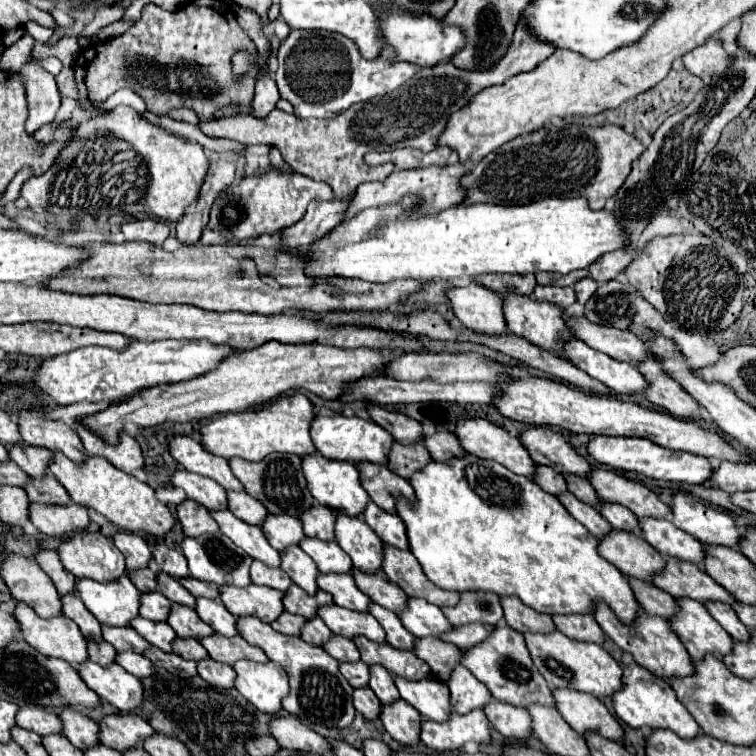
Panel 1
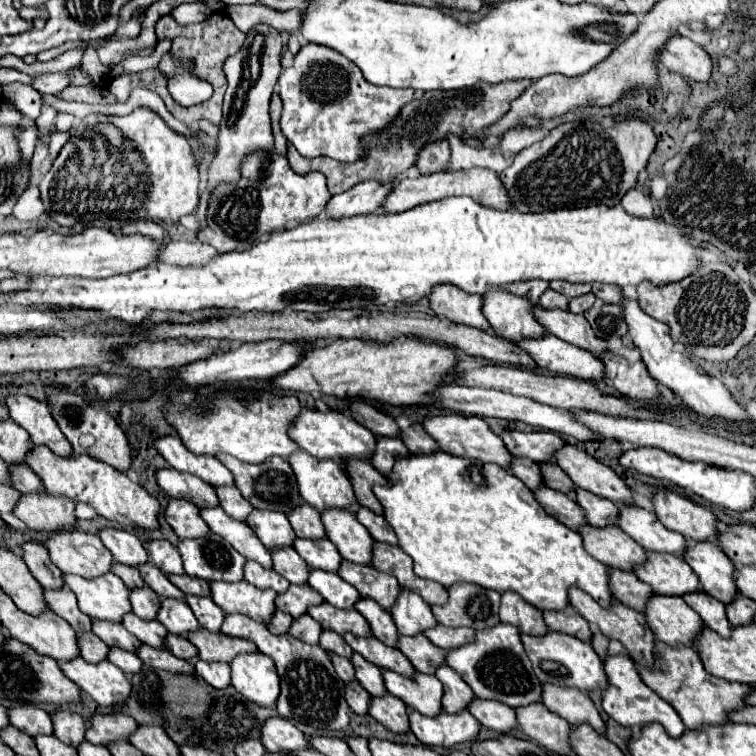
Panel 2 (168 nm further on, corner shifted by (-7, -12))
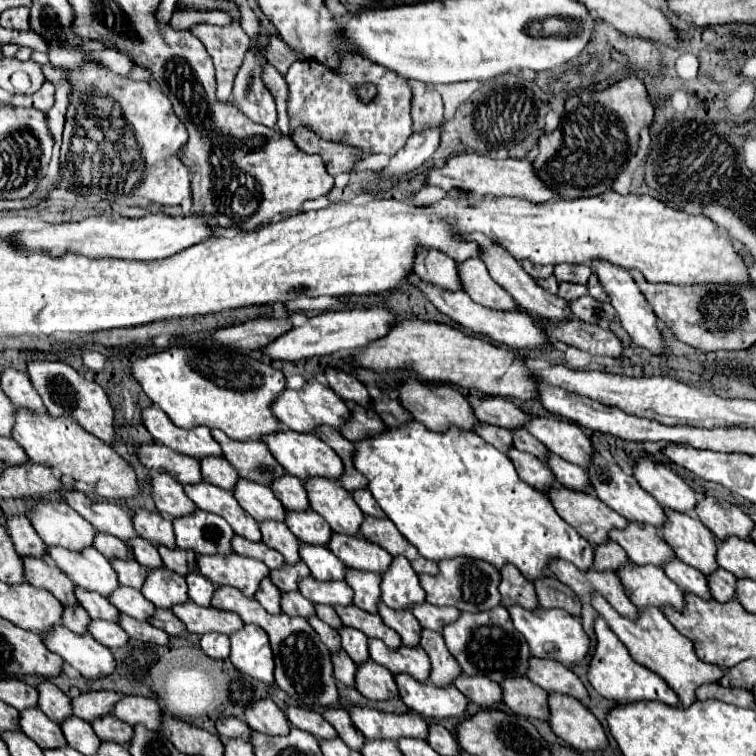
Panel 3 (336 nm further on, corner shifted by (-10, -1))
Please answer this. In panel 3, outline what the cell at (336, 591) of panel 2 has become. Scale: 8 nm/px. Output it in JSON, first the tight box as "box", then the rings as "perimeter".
{"box":[300,545,346,581],"perimeter":[[[300,545],[300,557],[312,571],[312,577],[318,581],[344,581],[346,579],[346,565],[330,553],[328,547],[322,545]]]}

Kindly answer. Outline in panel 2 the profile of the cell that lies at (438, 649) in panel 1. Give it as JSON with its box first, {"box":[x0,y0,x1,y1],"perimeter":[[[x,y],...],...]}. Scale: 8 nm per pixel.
{"box":[397,634,445,674],"perimeter":[[[423,634],[419,636],[399,636],[397,648],[409,658],[417,672],[433,674],[439,664],[445,662],[445,652],[433,646]]]}

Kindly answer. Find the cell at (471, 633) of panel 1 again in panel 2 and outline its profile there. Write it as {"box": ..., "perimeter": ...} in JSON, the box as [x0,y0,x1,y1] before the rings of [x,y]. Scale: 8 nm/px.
{"box":[425,624,475,650],"perimeter":[[[437,624],[435,628],[429,628],[425,632],[425,636],[431,640],[431,644],[435,644],[437,648],[443,648],[443,650],[447,650],[447,648],[451,650],[451,648],[471,642],[473,634],[475,634],[473,628],[445,628],[441,624]]]}

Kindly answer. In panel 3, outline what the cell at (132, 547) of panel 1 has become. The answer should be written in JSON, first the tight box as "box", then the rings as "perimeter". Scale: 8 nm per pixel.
{"box":[62,491,138,541],"perimeter":[[[70,491],[70,493],[62,493],[66,503],[78,511],[86,521],[90,521],[100,533],[106,535],[114,535],[122,541],[130,541],[134,537],[138,537],[134,525],[132,525],[132,517],[114,503],[108,501],[90,501],[84,493],[80,491]]]}

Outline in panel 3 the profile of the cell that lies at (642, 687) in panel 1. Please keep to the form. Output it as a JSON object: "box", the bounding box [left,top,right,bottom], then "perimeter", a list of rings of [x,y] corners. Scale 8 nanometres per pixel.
{"box":[588,617,678,707],"perimeter":[[[600,617],[594,623],[594,631],[596,631],[596,651],[594,657],[590,661],[590,669],[588,669],[588,681],[592,683],[592,687],[608,701],[614,703],[636,703],[636,701],[662,701],[666,705],[676,707],[678,705],[678,697],[676,693],[666,685],[664,679],[660,679],[656,673],[648,671],[646,667],[638,665],[628,649],[622,645],[622,641],[618,641],[618,637],[610,631],[610,627],[606,625],[606,621]]]}

